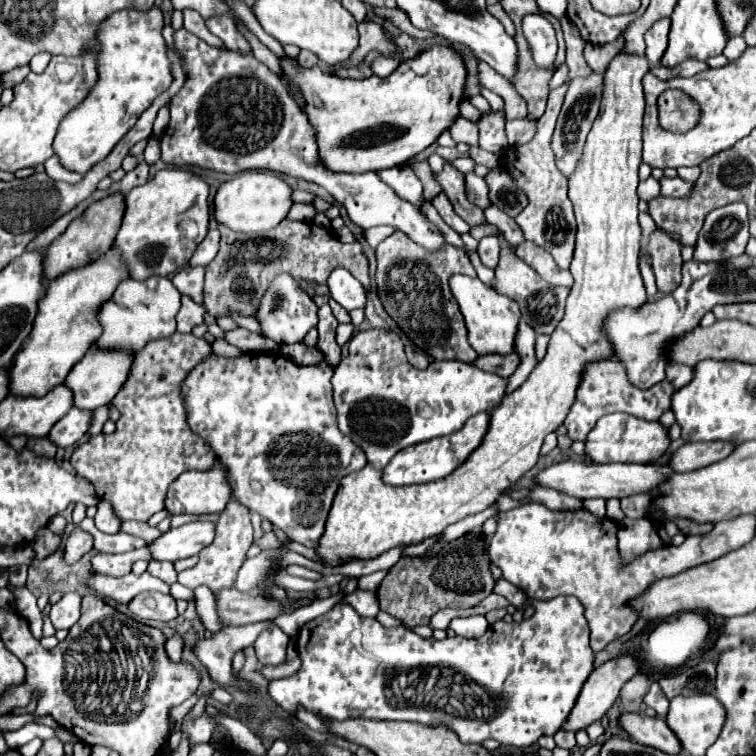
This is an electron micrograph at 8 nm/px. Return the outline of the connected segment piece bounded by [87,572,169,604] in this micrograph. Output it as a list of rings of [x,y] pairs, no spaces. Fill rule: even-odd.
[[[147,572],[143,576],[127,574],[127,576],[121,576],[121,578],[93,574],[87,580],[87,586],[91,590],[95,590],[101,598],[111,598],[117,604],[127,604],[133,596],[137,596],[139,592],[147,592],[147,590],[159,590],[163,594],[169,592],[169,586],[163,584],[163,580],[153,578]]]

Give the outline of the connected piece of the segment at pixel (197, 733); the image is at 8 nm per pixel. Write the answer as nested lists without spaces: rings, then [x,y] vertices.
[[[203,714],[201,718],[197,720],[191,720],[185,724],[185,730],[189,732],[189,738],[191,738],[191,744],[195,742],[209,742],[211,740],[211,730],[217,726],[217,720]]]

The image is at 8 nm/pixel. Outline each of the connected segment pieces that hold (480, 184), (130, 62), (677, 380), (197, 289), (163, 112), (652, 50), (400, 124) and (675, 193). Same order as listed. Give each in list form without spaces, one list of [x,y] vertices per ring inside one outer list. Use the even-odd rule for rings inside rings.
[[[469,172],[465,176],[465,184],[467,184],[467,190],[465,190],[467,192],[467,200],[471,200],[475,206],[479,206],[483,210],[491,206],[491,200],[487,196],[487,184],[485,184],[483,178],[479,178],[473,172]]]
[[[155,4],[147,12],[135,8],[113,12],[99,24],[99,82],[63,118],[53,142],[53,150],[65,168],[85,174],[93,164],[101,162],[135,126],[139,116],[151,106],[151,100],[171,86],[171,60],[167,60],[167,44],[161,36],[163,26],[163,12]]]
[[[669,364],[665,374],[667,374],[667,380],[675,388],[681,388],[683,384],[689,384],[689,380],[693,378],[693,368],[691,366],[683,366],[683,364]]]
[[[187,266],[181,272],[177,272],[171,280],[181,294],[191,296],[197,304],[201,304],[201,300],[203,300],[203,276],[205,276],[203,266]]]
[[[168,106],[162,107],[153,123],[153,134],[155,136],[161,136],[163,132],[165,132],[165,128],[167,127],[167,124],[169,123],[170,114],[169,114],[169,108]]]
[[[669,18],[657,20],[647,32],[645,32],[645,42],[647,42],[647,58],[651,62],[651,66],[659,66],[659,60],[667,48],[667,34],[669,34]]]
[[[433,46],[421,52],[417,58],[403,60],[399,68],[387,76],[371,76],[367,80],[343,80],[335,74],[325,72],[321,66],[315,68],[301,68],[293,58],[279,58],[283,80],[293,82],[301,92],[311,126],[315,128],[315,138],[319,146],[319,158],[331,172],[351,172],[361,174],[369,170],[383,170],[401,166],[411,160],[415,154],[431,146],[437,136],[451,126],[453,118],[459,114],[459,98],[463,96],[463,82],[465,82],[465,66],[459,54],[445,46]]]
[[[661,178],[661,194],[671,196],[671,198],[685,198],[691,194],[693,182],[677,178]]]

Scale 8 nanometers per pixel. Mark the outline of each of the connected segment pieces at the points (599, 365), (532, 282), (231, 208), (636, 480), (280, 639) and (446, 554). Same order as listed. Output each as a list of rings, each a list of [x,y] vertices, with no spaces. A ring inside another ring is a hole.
[[[609,358],[609,360],[601,360],[595,364],[587,364],[585,372],[583,372],[583,380],[579,384],[577,390],[577,400],[571,406],[571,412],[565,420],[565,426],[569,430],[569,438],[571,440],[585,440],[585,436],[589,434],[589,430],[595,426],[595,422],[611,412],[625,412],[643,420],[659,420],[659,416],[663,412],[667,412],[671,408],[671,394],[675,392],[675,388],[663,380],[659,384],[655,384],[655,388],[635,388],[633,384],[629,384],[627,380],[627,372],[623,368],[623,364],[619,364],[617,358]]]
[[[501,242],[501,262],[495,268],[495,284],[493,288],[497,292],[501,292],[503,296],[509,296],[511,300],[515,300],[521,308],[521,316],[523,320],[537,332],[537,334],[551,334],[555,330],[555,326],[561,322],[563,318],[563,308],[565,308],[565,298],[569,294],[567,288],[557,288],[557,286],[549,286],[545,280],[541,280],[541,276],[531,270],[523,260],[519,260],[513,254],[513,246],[509,242]]]
[[[247,170],[223,182],[213,198],[215,220],[235,232],[267,232],[287,218],[291,208],[291,188],[273,172]]]
[[[559,462],[535,476],[535,484],[543,488],[553,488],[561,494],[587,500],[587,498],[625,498],[631,494],[647,492],[661,484],[671,474],[667,466],[651,466],[651,464],[593,464],[593,462]]]
[[[269,628],[265,632],[259,634],[259,638],[255,640],[255,652],[257,652],[257,660],[261,664],[283,664],[285,662],[285,650],[289,644],[289,636],[279,630],[279,628]]]
[[[469,532],[451,540],[435,558],[401,558],[377,588],[383,612],[399,618],[405,626],[427,624],[429,618],[443,608],[473,608],[493,592],[495,578],[487,560],[487,540],[481,532]]]

